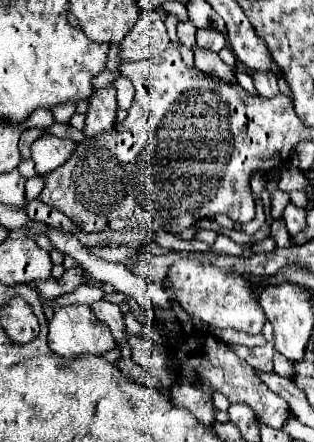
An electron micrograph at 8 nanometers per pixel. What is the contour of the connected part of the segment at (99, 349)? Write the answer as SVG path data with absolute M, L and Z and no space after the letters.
M70 304L70 306L54 308L54 318L50 320L48 328L50 328L48 346L62 358L74 358L80 354L100 356L100 354L104 354L116 346L108 326L104 326L104 322L98 322L92 308L86 304Z

